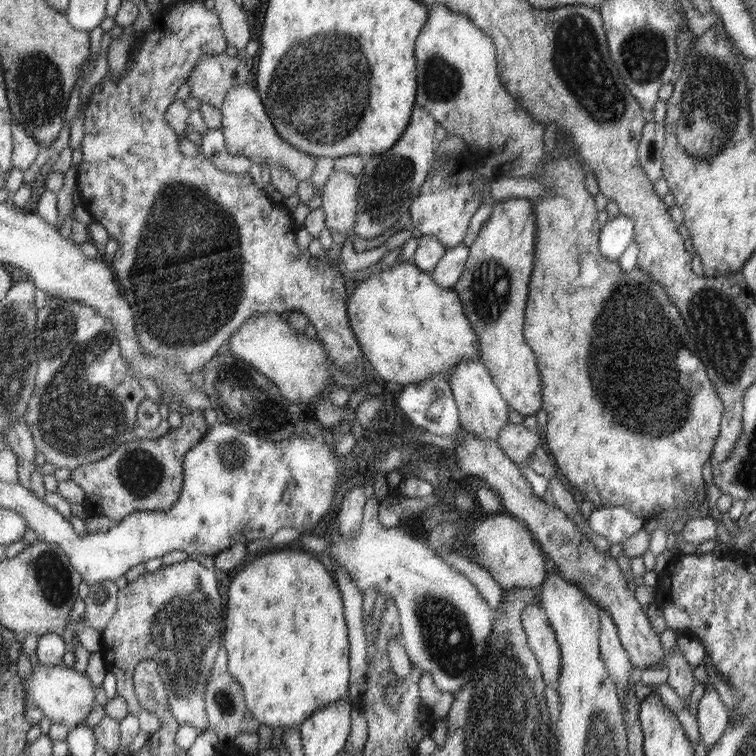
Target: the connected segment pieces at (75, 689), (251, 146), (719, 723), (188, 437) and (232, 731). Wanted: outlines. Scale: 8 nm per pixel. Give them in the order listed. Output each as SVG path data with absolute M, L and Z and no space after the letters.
M37 663L24 679L24 692L28 694L29 702L38 706L52 723L62 723L69 728L82 724L82 720L86 722L86 714L94 704L94 686L88 680L86 672L67 668L64 664L54 666Z
M248 84L232 88L226 93L219 109L222 114L221 130L229 154L244 155L252 163L266 163L268 168L282 165L290 169L290 173L298 182L301 180L310 182L310 175L316 165L316 157L298 150L279 134L256 88Z
M714 688L706 689L695 716L697 716L701 739L707 750L712 749L718 739L724 735L724 729L728 727L730 720L730 712Z
M198 410L191 411L183 416L182 426L176 429L170 429L169 432L157 439L140 437L134 441L120 445L110 456L101 458L99 461L80 465L72 469L70 480L75 482L84 490L86 498L86 506L92 508L92 514L102 514L102 516L110 518L115 523L119 523L132 513L150 512L150 511L166 511L176 504L179 500L180 493L183 490L183 460L187 452L198 444L208 431L205 415Z
M220 650L220 658L216 657L215 662L216 670L211 670L212 682L208 682L208 720L221 741L232 741L242 726L246 695L230 673L226 650Z

